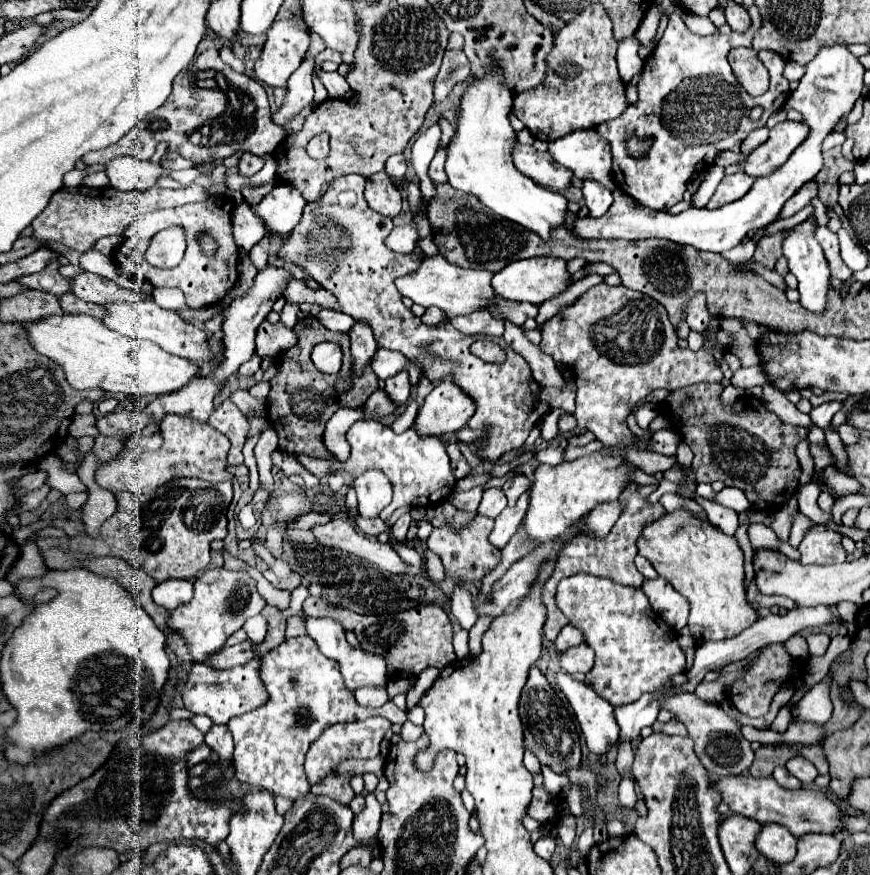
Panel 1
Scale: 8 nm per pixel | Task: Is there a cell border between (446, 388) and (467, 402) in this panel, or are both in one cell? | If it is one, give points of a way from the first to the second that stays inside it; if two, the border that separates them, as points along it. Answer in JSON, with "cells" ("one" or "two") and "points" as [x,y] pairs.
{"cells":"one","points":[[456,397]]}

